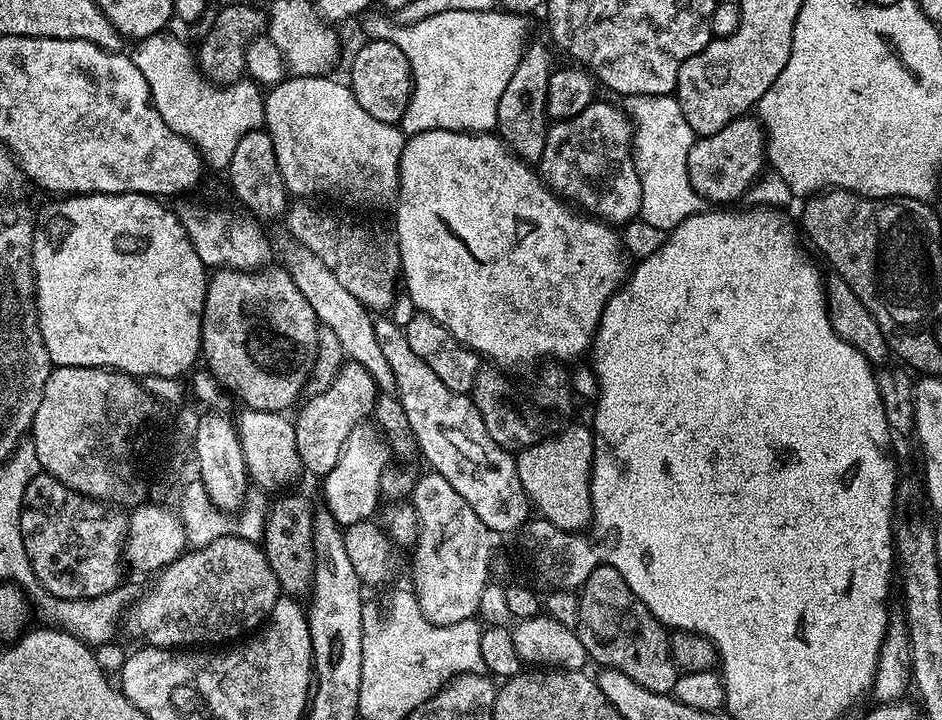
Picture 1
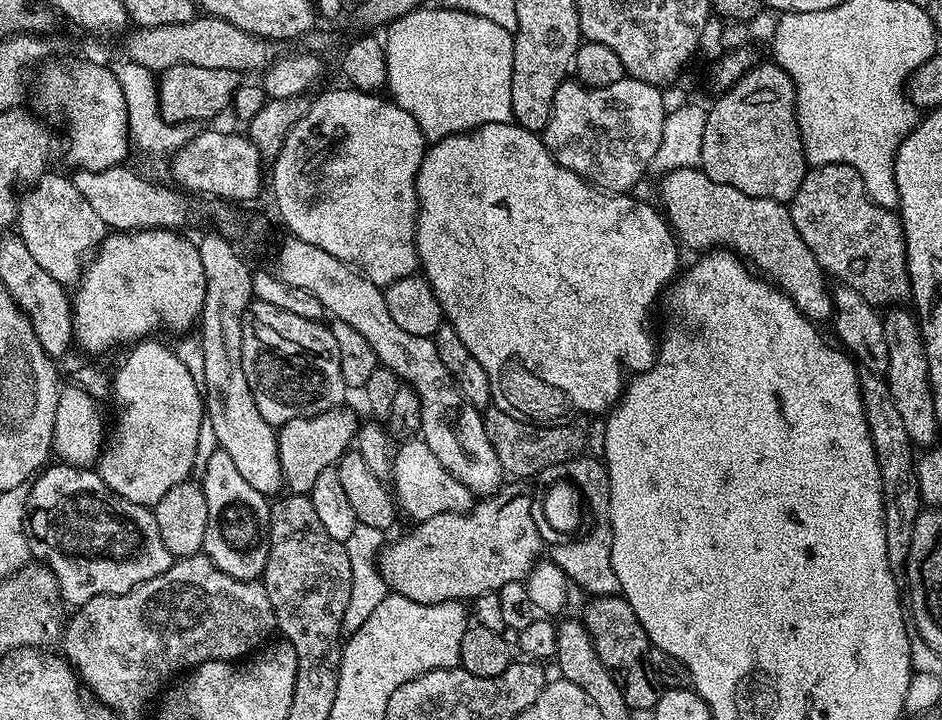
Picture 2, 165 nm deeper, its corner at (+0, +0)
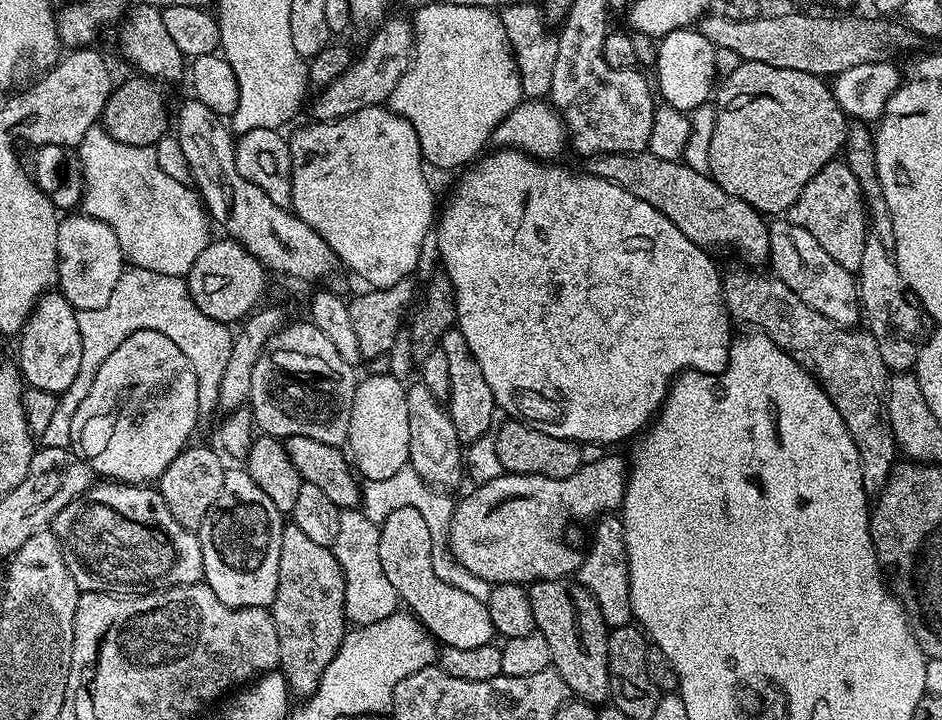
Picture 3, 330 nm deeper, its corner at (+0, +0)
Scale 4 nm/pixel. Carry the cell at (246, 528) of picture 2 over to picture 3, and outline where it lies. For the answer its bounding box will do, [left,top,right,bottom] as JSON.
[198,467,285,608]

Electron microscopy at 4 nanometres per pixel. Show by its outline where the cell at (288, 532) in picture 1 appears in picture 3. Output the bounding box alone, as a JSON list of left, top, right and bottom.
[270,523,348,698]

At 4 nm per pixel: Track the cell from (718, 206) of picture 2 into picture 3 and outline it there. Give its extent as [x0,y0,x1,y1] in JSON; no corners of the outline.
[585,150,769,266]

